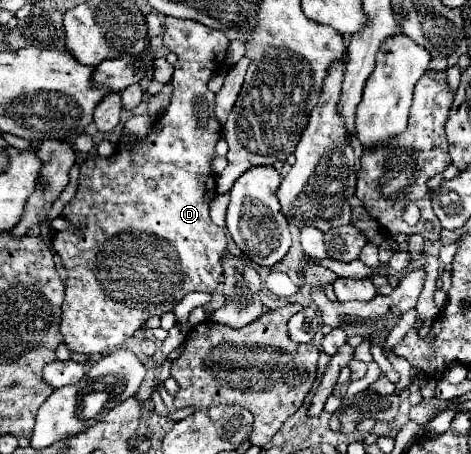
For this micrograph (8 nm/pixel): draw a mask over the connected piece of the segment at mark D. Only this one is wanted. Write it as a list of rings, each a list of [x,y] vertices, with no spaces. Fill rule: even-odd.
[[[165,17],[165,33],[163,33],[163,45],[167,49],[171,49],[179,59],[175,63],[175,75],[173,75],[173,97],[169,107],[165,109],[165,113],[157,119],[155,127],[151,129],[149,135],[145,137],[127,137],[119,141],[115,153],[111,157],[87,157],[81,163],[81,173],[79,173],[79,183],[77,183],[77,193],[75,197],[63,207],[61,217],[77,227],[79,231],[58,231],[53,237],[53,251],[61,257],[61,265],[67,271],[67,281],[65,281],[65,299],[63,299],[63,315],[61,315],[61,333],[63,333],[63,341],[71,351],[77,353],[109,353],[113,349],[117,349],[117,345],[121,345],[125,339],[133,337],[135,331],[141,329],[141,325],[153,317],[153,315],[163,315],[167,311],[173,311],[175,305],[193,291],[205,291],[205,293],[213,293],[219,277],[223,275],[223,265],[221,259],[227,251],[227,231],[223,227],[217,227],[210,217],[210,202],[217,195],[216,179],[211,173],[211,161],[215,159],[215,145],[221,139],[221,123],[219,119],[213,115],[213,107],[215,107],[215,95],[207,89],[207,81],[211,79],[211,69],[215,69],[215,65],[221,63],[221,59],[225,59],[227,47],[229,47],[229,39],[225,39],[225,35],[221,35],[221,31],[205,27],[201,23],[193,23],[189,19],[173,19],[173,17]]]

